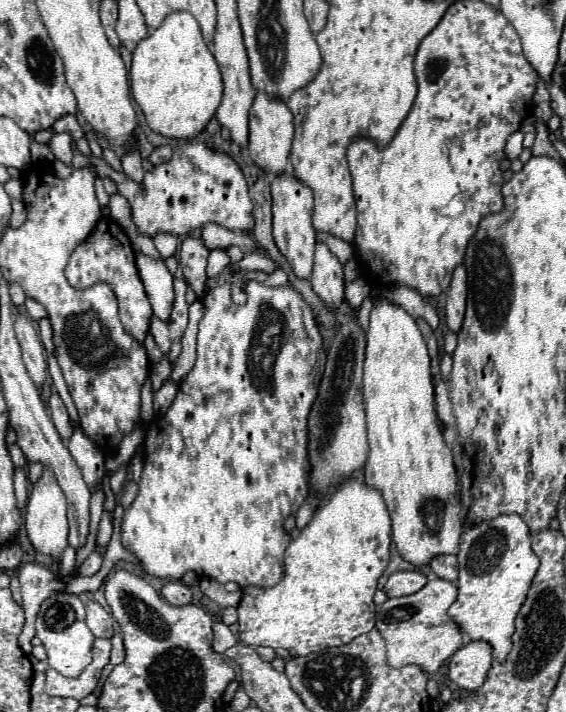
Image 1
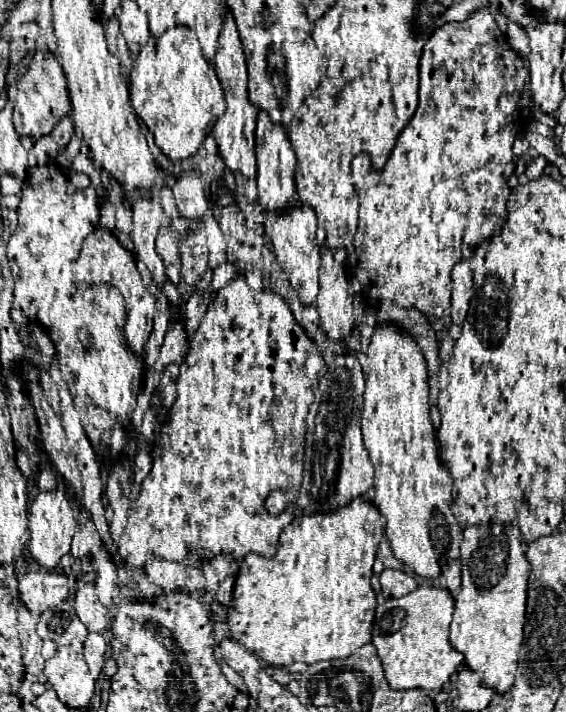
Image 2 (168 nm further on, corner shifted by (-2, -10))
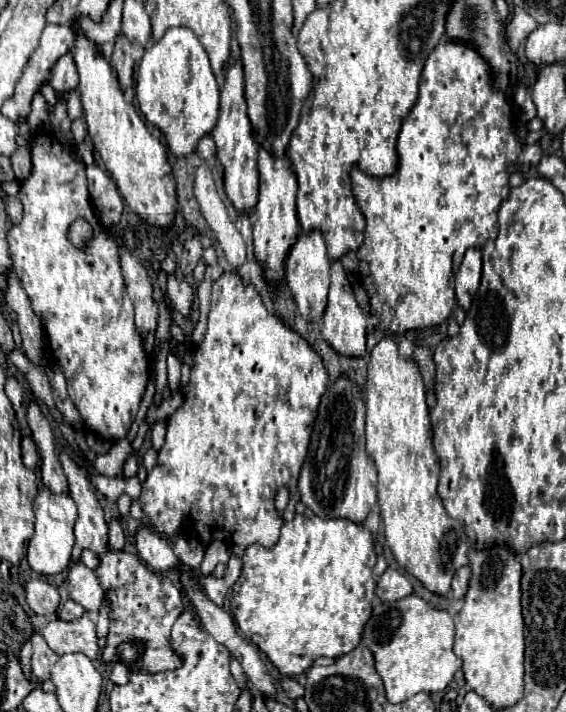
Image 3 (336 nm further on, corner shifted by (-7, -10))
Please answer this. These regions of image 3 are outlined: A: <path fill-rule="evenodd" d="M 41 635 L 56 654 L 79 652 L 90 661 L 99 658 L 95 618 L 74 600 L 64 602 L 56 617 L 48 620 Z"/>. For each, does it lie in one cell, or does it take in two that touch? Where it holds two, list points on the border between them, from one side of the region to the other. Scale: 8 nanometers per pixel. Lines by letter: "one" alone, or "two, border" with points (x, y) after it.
A: two, border (84, 614), (71, 620), (56, 617)

